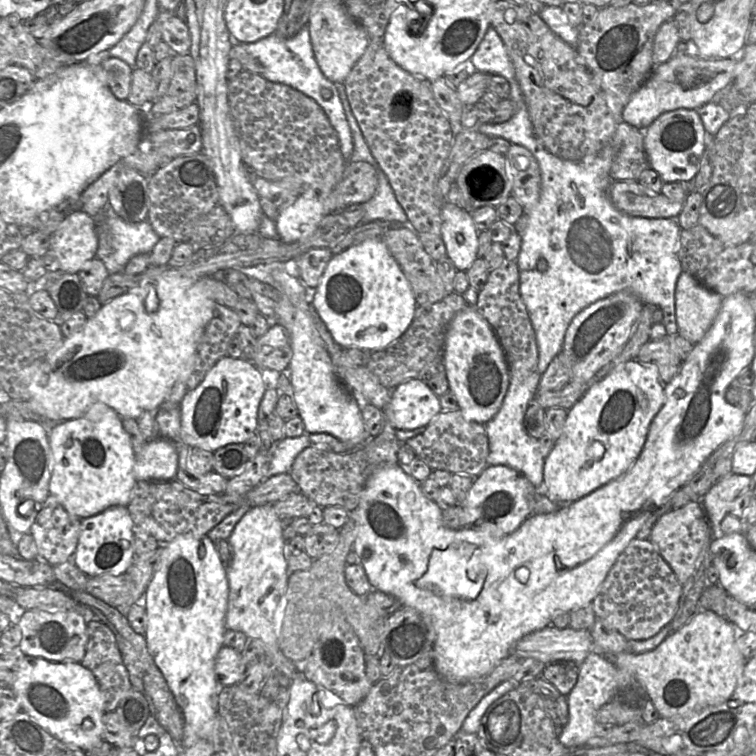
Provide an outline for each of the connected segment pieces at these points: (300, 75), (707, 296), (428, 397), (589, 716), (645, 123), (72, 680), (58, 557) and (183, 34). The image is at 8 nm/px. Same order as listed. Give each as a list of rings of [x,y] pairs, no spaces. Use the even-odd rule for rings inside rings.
[[[308,25],[293,38],[282,38],[274,33],[255,43],[242,45],[247,53],[262,64],[262,76],[266,80],[289,86],[311,98],[322,108],[337,133],[342,155],[349,162],[354,151],[351,130],[336,85],[323,75],[315,60]]]
[[[683,270],[675,291],[678,334],[693,344],[698,343],[712,326],[722,301],[723,296]]]
[[[418,378],[392,389],[390,400],[385,405],[388,420],[399,430],[427,427],[441,411],[439,397]]]
[[[591,651],[578,665],[575,686],[565,697],[568,706],[568,722],[558,736],[559,742],[569,749],[583,747],[594,737],[604,735],[606,728],[596,720],[598,709],[617,696],[617,667],[605,657]]]
[[[675,52],[668,61],[654,67],[645,83],[623,108],[621,120],[645,130],[664,112],[679,108],[697,109],[712,101],[718,91],[732,84],[737,64],[738,57],[703,59]]]
[[[21,655],[17,666],[11,670],[15,671],[11,689],[16,694],[22,711],[51,735],[85,752],[104,739],[104,696],[94,674],[81,663]]]
[[[49,495],[29,533],[35,540],[38,555],[55,566],[72,560],[80,531],[81,519],[69,514],[54,496]]]
[[[160,11],[156,21],[161,25],[162,40],[172,49],[174,54],[187,54],[191,47],[189,28],[184,19],[175,12]]]

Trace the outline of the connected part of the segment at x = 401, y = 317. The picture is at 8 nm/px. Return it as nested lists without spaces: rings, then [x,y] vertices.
[[[381,237],[366,239],[334,254],[318,286],[311,291],[311,304],[337,344],[364,351],[378,351],[392,344],[408,329],[418,306],[407,278]]]

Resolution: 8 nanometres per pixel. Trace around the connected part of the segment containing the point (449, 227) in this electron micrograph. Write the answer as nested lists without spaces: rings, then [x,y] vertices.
[[[446,201],[441,207],[441,238],[447,257],[459,271],[467,271],[478,258],[478,233],[480,232],[465,209]]]

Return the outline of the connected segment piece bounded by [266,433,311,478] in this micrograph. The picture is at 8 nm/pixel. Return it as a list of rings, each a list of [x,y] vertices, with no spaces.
[[[309,434],[299,437],[285,437],[280,440],[273,452],[266,478],[289,473],[297,455],[311,445]]]

